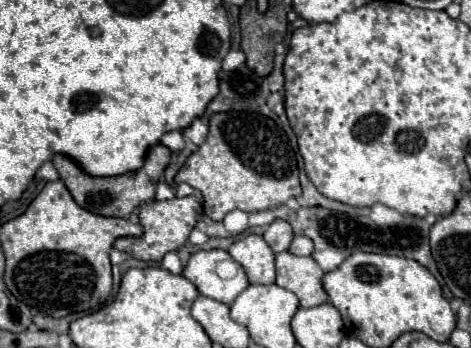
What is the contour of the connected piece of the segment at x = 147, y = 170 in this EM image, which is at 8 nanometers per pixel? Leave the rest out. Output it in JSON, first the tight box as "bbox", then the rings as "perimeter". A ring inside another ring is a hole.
{"bbox":[52,144,170,218],"perimeter":[[[156,144],[150,148],[146,162],[140,170],[124,174],[124,176],[112,176],[112,178],[94,178],[82,172],[82,168],[70,160],[64,154],[56,154],[52,158],[54,168],[60,174],[60,180],[66,184],[66,188],[70,190],[72,198],[76,200],[76,204],[80,204],[82,208],[88,208],[90,212],[96,212],[100,216],[120,216],[120,218],[128,218],[132,214],[134,208],[138,208],[142,202],[154,200],[154,192],[156,192],[156,184],[164,172],[164,168],[170,162],[170,150],[162,144]]]}

